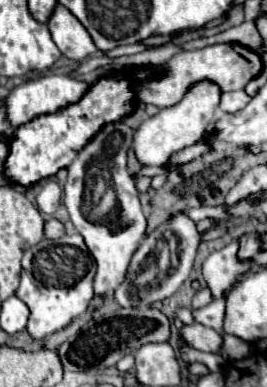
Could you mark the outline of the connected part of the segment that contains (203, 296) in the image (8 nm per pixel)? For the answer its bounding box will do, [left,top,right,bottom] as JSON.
[192,286,212,310]

